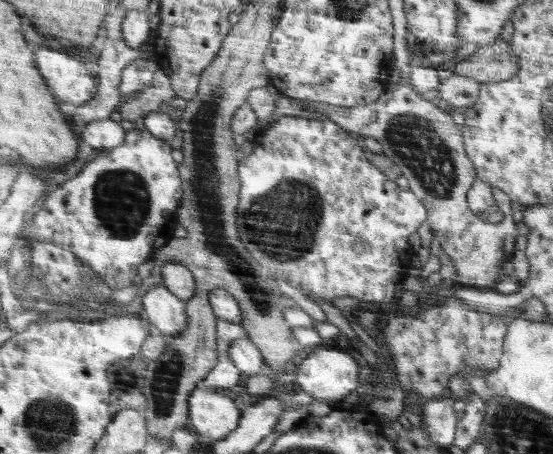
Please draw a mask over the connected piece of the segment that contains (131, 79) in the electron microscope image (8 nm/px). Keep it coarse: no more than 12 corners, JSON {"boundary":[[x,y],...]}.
{"boundary":[[137,58],[123,68],[119,92],[133,95],[151,85],[159,64]]}

